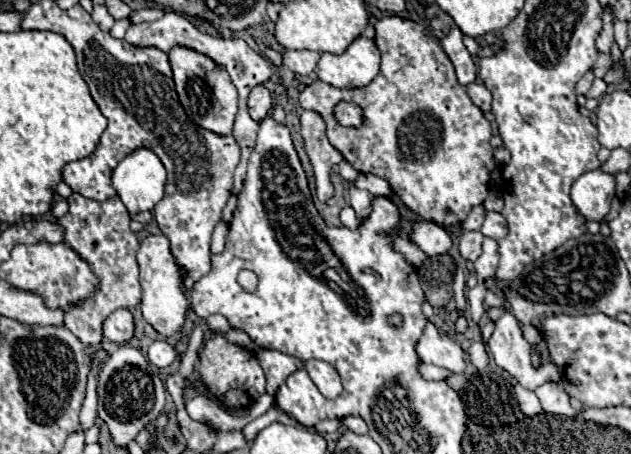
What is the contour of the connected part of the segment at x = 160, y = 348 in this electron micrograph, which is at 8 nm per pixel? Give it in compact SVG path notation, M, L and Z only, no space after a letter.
M165 340L161 342L153 342L149 346L149 352L147 352L147 360L157 366L157 368L169 368L175 360L177 360L177 352L173 346L169 346Z

